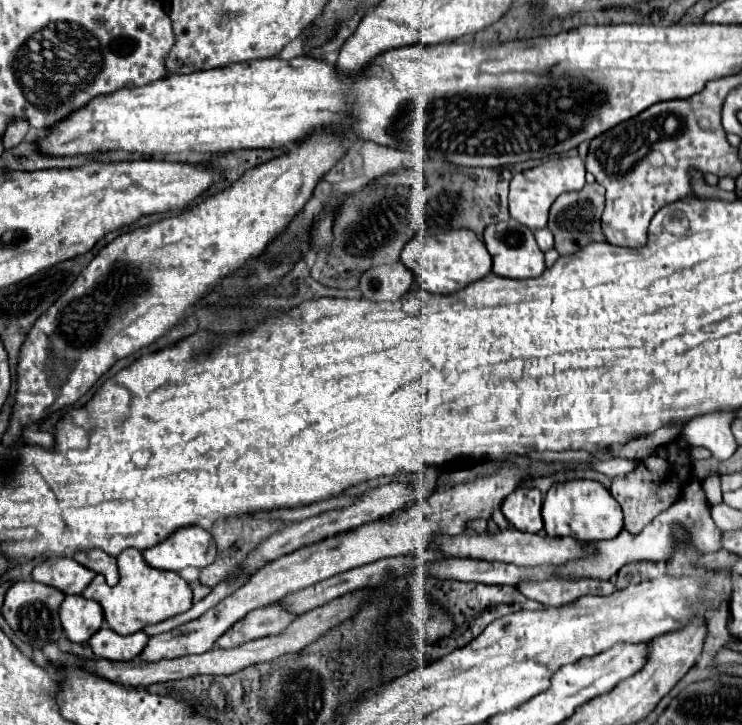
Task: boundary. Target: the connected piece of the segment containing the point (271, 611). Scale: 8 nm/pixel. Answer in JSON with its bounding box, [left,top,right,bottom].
[216,601,298,649]

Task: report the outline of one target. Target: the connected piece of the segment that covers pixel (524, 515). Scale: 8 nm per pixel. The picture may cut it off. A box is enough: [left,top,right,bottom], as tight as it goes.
[502,487,544,533]

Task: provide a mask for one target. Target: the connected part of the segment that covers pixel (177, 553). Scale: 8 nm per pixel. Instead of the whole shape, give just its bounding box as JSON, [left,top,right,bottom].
[146,525,216,571]

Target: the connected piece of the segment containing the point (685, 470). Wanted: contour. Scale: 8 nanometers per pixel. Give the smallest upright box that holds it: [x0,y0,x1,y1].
[610,439,692,533]

